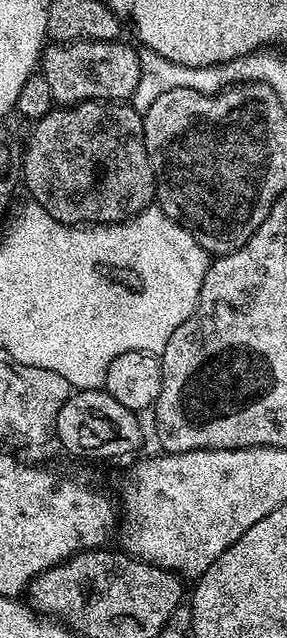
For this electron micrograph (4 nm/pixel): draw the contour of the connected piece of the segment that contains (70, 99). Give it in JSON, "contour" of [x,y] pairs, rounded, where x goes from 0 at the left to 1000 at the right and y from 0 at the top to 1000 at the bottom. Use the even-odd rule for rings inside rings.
{"contour":[[[240,64],[181,67],[146,85],[146,113],[195,165],[233,168],[289,158],[443,160],[481,136],[488,85],[467,75],[415,64]]]}

